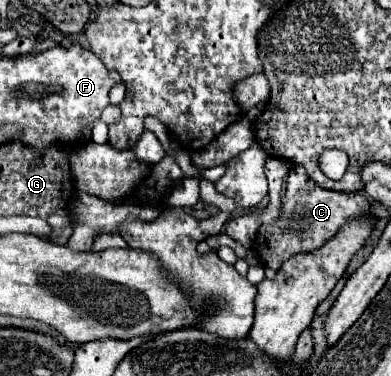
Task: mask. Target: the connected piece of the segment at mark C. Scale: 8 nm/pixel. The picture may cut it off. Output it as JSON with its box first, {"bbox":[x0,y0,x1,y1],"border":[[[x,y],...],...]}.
{"bbox":[252,168,374,270],"border":[[[302,168],[290,170],[288,188],[282,198],[282,216],[290,218],[288,220],[290,224],[286,230],[278,228],[276,222],[270,226],[264,226],[252,244],[252,250],[256,252],[256,256],[260,256],[260,260],[264,260],[264,266],[270,266],[274,270],[278,270],[284,264],[284,260],[292,258],[294,254],[312,252],[316,248],[322,248],[350,220],[372,220],[374,218],[370,214],[370,204],[364,196],[324,190],[316,182],[308,180],[308,176],[304,176]]]}

